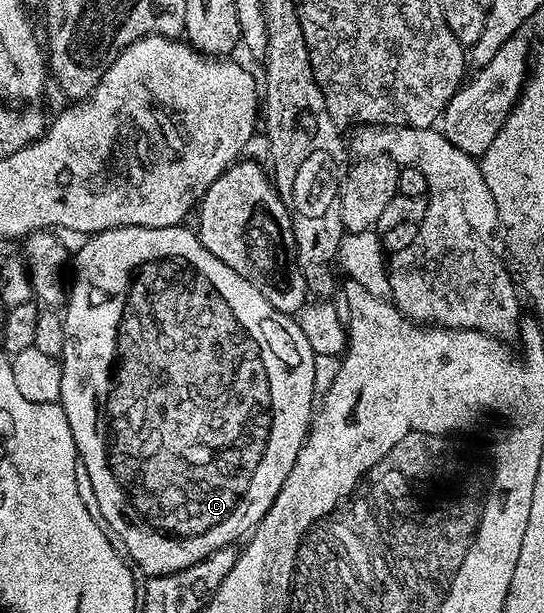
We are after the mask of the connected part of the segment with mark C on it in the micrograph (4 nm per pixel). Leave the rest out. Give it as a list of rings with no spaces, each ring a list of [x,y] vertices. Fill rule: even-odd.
[[[125,226],[124,228],[110,228],[104,232],[96,232],[86,237],[79,252],[74,253],[73,262],[74,260],[75,277],[72,280],[70,277],[69,295],[66,297],[65,311],[62,313],[65,346],[61,357],[63,369],[61,370],[61,394],[58,403],[63,405],[65,414],[69,418],[69,430],[73,430],[75,451],[78,459],[85,466],[85,470],[89,470],[89,479],[93,481],[93,494],[97,494],[97,506],[99,507],[98,515],[101,517],[102,523],[113,533],[114,539],[125,542],[125,550],[129,550],[131,555],[130,563],[134,567],[140,568],[147,577],[164,576],[173,574],[177,570],[185,570],[185,566],[193,566],[193,562],[201,562],[201,558],[209,558],[209,554],[213,554],[213,550],[232,547],[239,542],[235,540],[241,539],[240,541],[242,541],[248,533],[259,527],[269,506],[273,506],[289,470],[293,470],[293,462],[297,462],[297,454],[307,440],[307,434],[311,427],[313,405],[317,400],[313,376],[313,362],[316,354],[309,346],[309,338],[305,338],[305,334],[301,334],[301,326],[294,315],[277,310],[272,304],[266,303],[263,295],[249,281],[241,278],[241,274],[237,274],[237,270],[225,266],[225,262],[221,262],[221,258],[213,258],[213,254],[209,254],[209,250],[205,250],[205,246],[199,241],[198,235],[192,229],[190,232],[187,226],[173,228]]]

